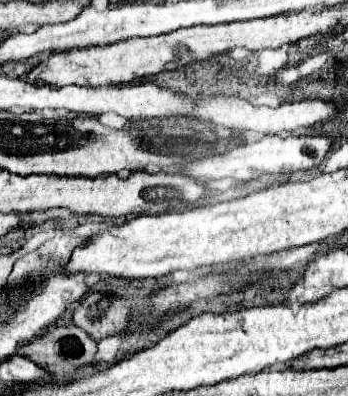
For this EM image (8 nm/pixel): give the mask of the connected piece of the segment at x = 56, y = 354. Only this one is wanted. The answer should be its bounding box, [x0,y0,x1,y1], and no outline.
[18,326,96,374]

